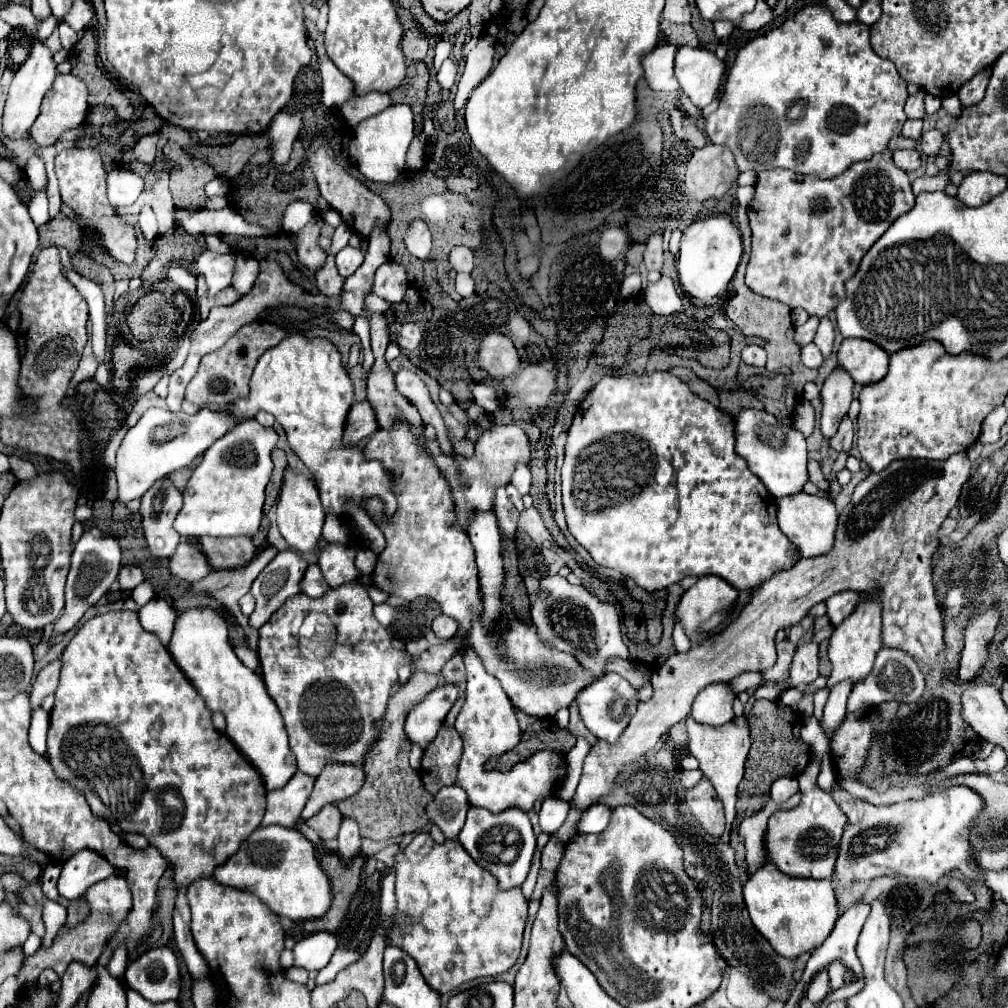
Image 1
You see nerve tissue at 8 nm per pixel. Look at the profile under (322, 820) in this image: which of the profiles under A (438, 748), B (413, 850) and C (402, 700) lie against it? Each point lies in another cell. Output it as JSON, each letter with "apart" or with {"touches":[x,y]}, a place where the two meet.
{"A":"apart","B":"apart","C":{"touches":[338,810]}}

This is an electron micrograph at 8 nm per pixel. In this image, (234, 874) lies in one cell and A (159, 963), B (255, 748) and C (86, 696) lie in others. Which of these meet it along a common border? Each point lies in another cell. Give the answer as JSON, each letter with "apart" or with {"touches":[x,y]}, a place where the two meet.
{"A":"apart","B":"apart","C":{"touches":[235,851]}}

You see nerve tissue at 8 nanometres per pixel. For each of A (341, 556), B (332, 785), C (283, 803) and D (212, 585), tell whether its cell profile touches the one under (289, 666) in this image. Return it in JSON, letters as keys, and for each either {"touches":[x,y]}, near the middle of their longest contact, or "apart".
{"A":{"touches":[345,582]},"B":{"touches":[338,761]},"C":{"touches":[306,773]},"D":{"touches":[257,639]}}

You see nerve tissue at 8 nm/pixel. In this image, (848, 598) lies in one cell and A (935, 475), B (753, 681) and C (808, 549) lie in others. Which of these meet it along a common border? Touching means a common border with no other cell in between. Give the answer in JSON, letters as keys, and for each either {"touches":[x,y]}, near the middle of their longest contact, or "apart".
{"A":{"touches":[848,589]},"B":"apart","C":"apart"}

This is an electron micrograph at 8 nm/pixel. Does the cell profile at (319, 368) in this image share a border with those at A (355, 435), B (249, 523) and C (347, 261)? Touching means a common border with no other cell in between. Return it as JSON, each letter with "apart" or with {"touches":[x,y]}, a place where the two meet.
{"A":{"touches":[343,427]},"B":{"touches":[244,419]},"C":"apart"}

